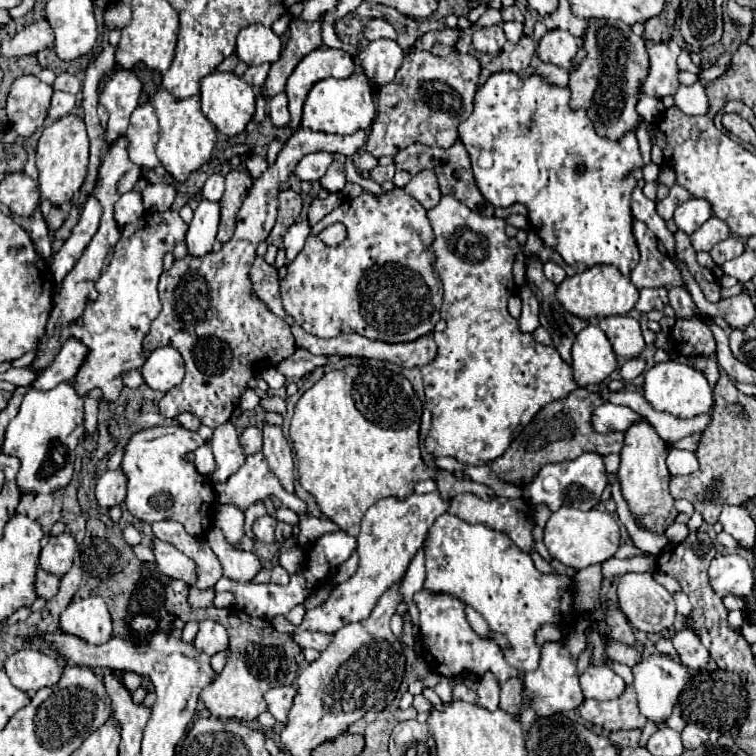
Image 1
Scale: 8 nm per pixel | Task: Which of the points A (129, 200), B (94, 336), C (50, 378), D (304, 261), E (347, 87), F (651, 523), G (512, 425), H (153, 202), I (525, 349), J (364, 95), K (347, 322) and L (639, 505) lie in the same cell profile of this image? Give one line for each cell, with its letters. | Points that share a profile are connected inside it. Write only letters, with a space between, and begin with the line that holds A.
A
B
C
D K
E J
F L
G I
H

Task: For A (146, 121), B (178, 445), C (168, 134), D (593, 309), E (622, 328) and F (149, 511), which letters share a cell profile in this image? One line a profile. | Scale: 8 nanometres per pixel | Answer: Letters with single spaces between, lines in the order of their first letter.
A
B F
C
D
E

